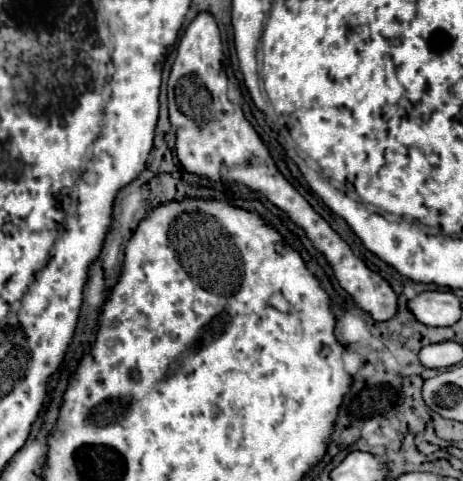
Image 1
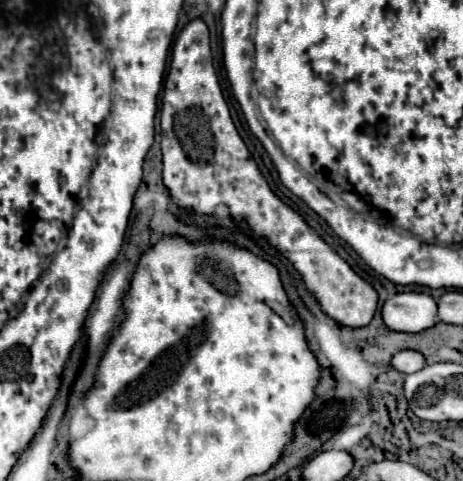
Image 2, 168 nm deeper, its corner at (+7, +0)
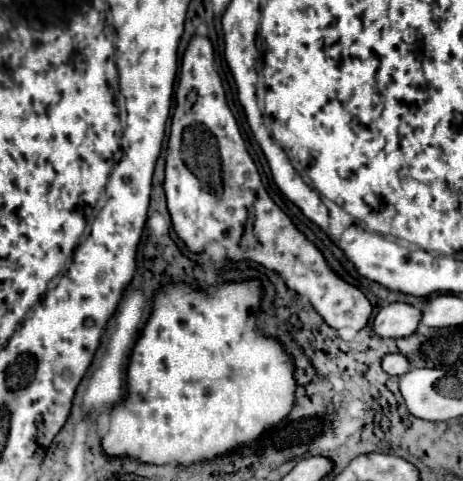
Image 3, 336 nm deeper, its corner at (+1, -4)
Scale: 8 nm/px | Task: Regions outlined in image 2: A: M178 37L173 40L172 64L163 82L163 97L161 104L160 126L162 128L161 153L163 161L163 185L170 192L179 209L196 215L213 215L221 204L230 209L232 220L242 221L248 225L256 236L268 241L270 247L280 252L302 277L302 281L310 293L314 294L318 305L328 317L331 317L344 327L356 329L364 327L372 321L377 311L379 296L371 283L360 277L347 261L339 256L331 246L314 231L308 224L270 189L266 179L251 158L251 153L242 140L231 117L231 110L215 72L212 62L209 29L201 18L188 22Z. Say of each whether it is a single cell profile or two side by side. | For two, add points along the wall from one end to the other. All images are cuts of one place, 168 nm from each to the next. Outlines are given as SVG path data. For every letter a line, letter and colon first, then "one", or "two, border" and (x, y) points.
A: one

